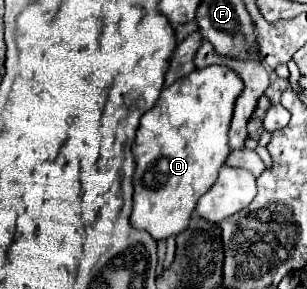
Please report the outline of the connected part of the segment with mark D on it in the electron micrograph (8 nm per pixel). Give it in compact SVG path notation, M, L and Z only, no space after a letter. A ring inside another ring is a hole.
M216 64L194 70L186 78L180 78L180 82L162 90L156 106L140 118L132 144L132 154L136 158L132 176L132 226L152 234L156 242L188 228L198 198L214 186L218 168L230 154L228 128L234 102L242 88L244 84L228 66ZM146 176L152 176L152 182L148 182Z

